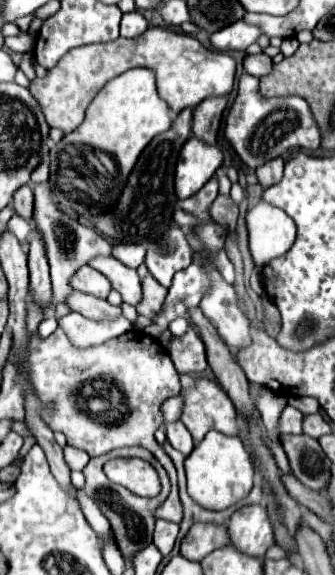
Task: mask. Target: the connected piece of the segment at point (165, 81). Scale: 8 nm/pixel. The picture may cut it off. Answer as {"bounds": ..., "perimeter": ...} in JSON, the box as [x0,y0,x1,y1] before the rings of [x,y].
{"bounds":[30,27,236,133],"perimeter":[[[150,27],[144,31],[144,35],[134,39],[120,37],[112,43],[94,43],[68,51],[68,55],[64,55],[64,59],[60,59],[52,71],[46,71],[42,79],[36,77],[30,81],[30,93],[38,101],[46,123],[50,127],[62,129],[64,133],[70,133],[82,123],[80,117],[84,115],[94,95],[110,79],[134,67],[146,67],[154,71],[158,95],[168,103],[174,115],[186,107],[194,109],[208,97],[228,95],[232,91],[236,73],[236,61],[228,53],[210,51],[202,47],[198,39],[186,33],[176,33],[164,27]]]}

